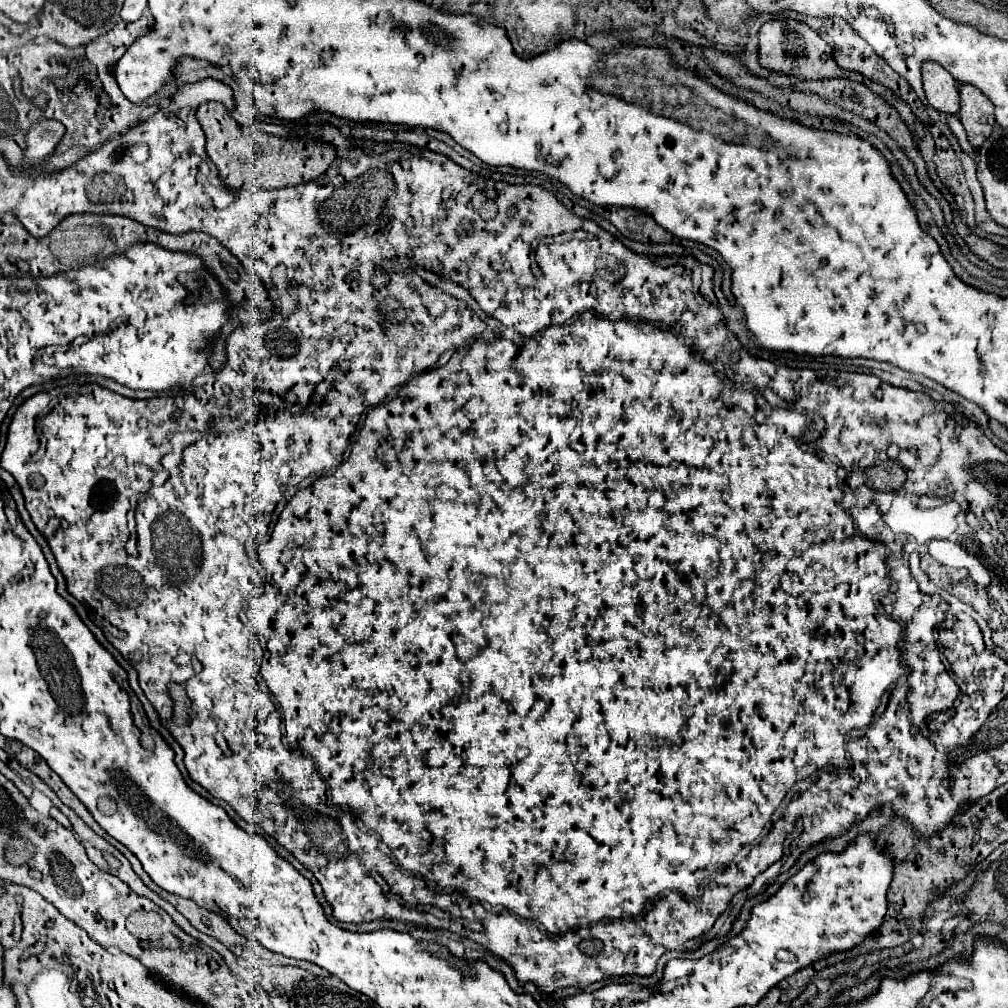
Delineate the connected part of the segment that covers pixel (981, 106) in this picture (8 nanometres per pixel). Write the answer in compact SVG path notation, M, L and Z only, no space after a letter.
M972 86L960 88L960 122L966 128L970 144L978 150L994 128L994 106L992 102Z

